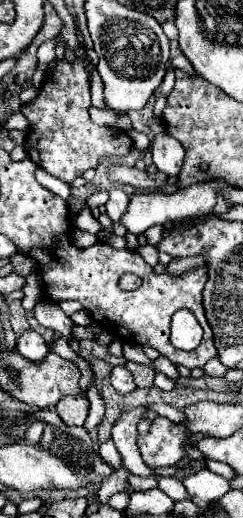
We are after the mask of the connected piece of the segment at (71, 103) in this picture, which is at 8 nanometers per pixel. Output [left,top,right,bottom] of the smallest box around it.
[22,59,132,183]

